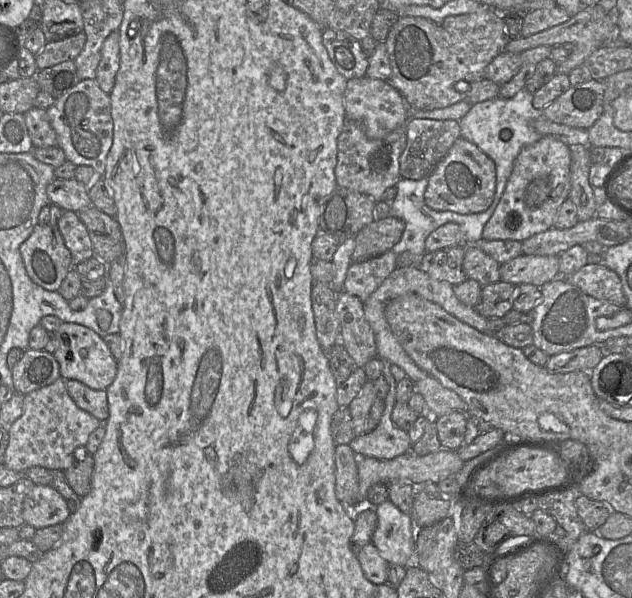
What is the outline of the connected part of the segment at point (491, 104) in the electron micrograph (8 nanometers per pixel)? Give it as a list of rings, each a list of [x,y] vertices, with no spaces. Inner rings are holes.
[[[526,89],[519,91],[510,99],[497,96],[472,105],[468,113],[458,121],[461,132],[460,138],[475,144],[495,163],[497,182],[492,205],[498,205],[520,151],[542,137],[533,127],[533,122],[543,117],[543,112],[536,109],[532,101],[533,93]],[[504,129],[509,129],[512,132],[512,137],[506,141],[500,136]]]

